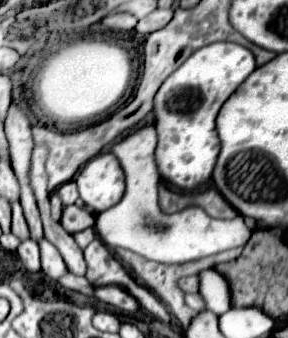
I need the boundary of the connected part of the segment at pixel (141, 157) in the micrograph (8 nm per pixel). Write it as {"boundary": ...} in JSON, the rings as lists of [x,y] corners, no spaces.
{"boundary":[[[146,124],[112,146],[110,152],[120,160],[120,166],[126,174],[126,194],[116,206],[96,216],[94,230],[96,234],[100,234],[100,240],[112,250],[124,248],[144,256],[146,260],[162,264],[194,262],[234,247],[244,246],[252,233],[242,215],[219,221],[202,212],[202,208],[198,208],[198,216],[170,216],[160,210],[158,184],[162,178],[154,156],[156,140],[156,124]]]}

